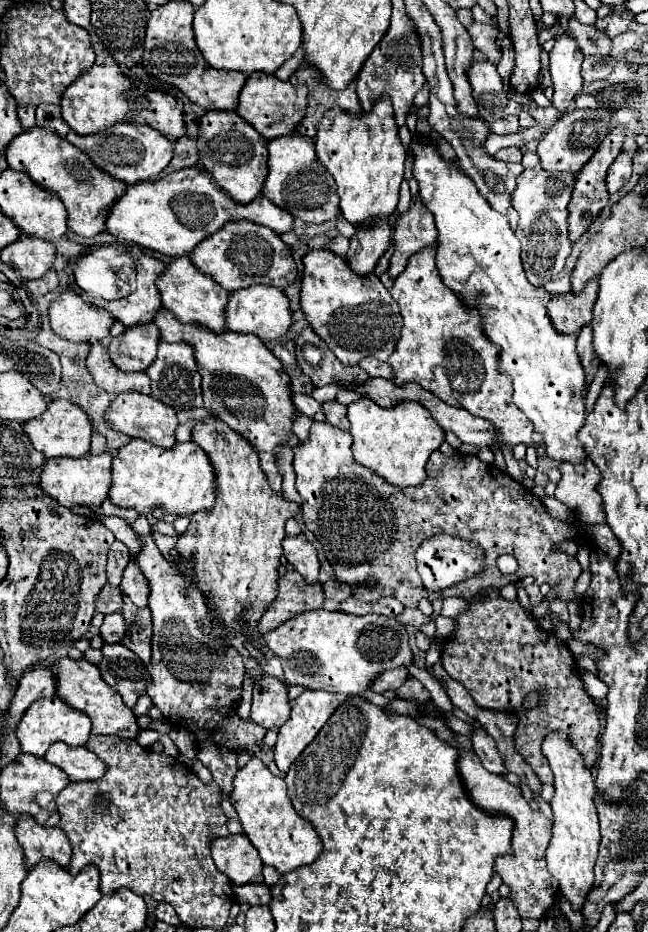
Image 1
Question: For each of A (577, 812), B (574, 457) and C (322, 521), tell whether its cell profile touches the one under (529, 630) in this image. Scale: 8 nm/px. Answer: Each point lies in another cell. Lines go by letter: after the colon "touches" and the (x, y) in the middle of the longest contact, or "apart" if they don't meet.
A: touches (570, 744)
B: apart
C: touches (488, 589)

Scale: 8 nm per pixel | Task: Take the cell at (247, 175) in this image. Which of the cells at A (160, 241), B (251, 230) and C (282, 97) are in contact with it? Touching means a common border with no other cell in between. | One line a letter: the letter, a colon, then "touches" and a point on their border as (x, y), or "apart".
A: touches (224, 189)
B: apart
C: touches (251, 125)

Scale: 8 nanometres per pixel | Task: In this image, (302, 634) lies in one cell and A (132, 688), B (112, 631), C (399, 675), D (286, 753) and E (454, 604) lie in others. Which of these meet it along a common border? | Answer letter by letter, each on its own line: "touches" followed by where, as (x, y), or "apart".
A: apart
B: apart
C: touches (387, 670)
D: touches (327, 691)
E: apart

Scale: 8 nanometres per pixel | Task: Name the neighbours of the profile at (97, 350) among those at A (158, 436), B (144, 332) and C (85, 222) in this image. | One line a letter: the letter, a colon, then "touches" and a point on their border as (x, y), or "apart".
A: touches (132, 390)
B: touches (120, 368)
C: apart

